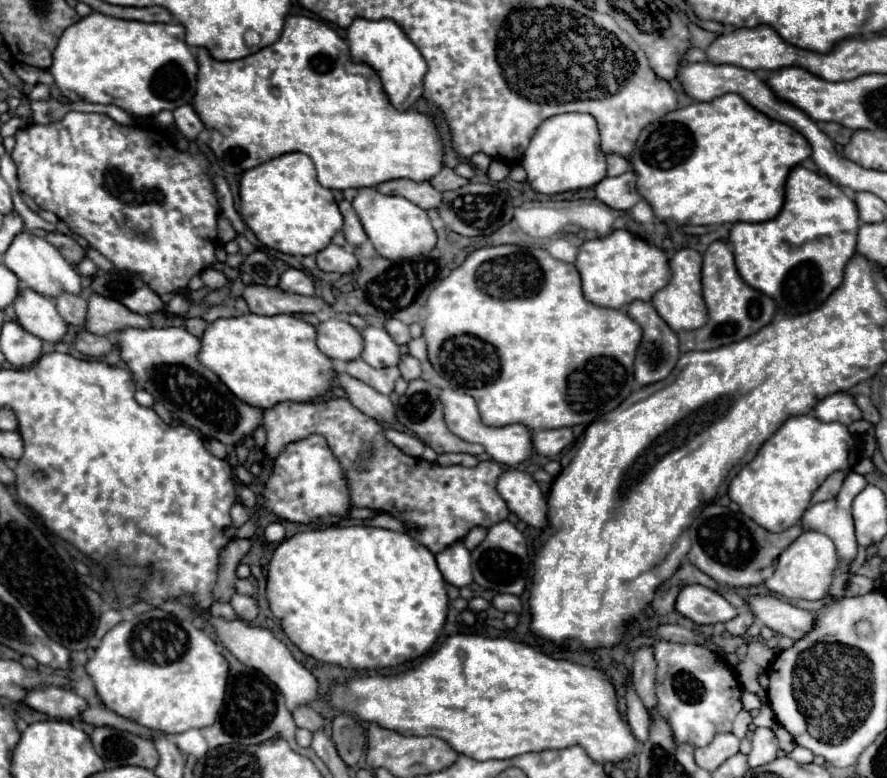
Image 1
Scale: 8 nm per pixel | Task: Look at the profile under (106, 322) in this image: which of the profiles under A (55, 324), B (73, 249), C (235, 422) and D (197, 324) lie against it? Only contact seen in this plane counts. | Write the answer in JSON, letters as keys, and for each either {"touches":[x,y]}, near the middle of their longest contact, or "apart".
{"A":"apart","B":"apart","C":{"touches":[132,327]},"D":"apart"}

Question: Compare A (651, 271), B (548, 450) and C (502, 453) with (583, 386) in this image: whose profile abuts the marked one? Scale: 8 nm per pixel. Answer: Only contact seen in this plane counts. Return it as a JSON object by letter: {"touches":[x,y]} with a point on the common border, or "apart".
{"A":{"touches":[587,299]},"B":{"touches":[552,428]},"C":{"touches":[498,426]}}

